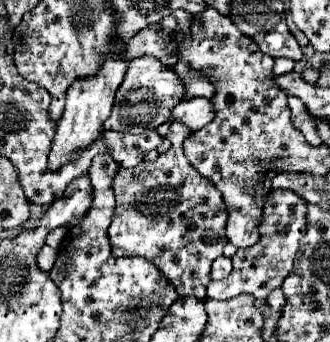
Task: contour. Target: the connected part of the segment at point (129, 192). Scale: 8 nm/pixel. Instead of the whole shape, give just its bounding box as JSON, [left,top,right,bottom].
[109,124,227,300]

